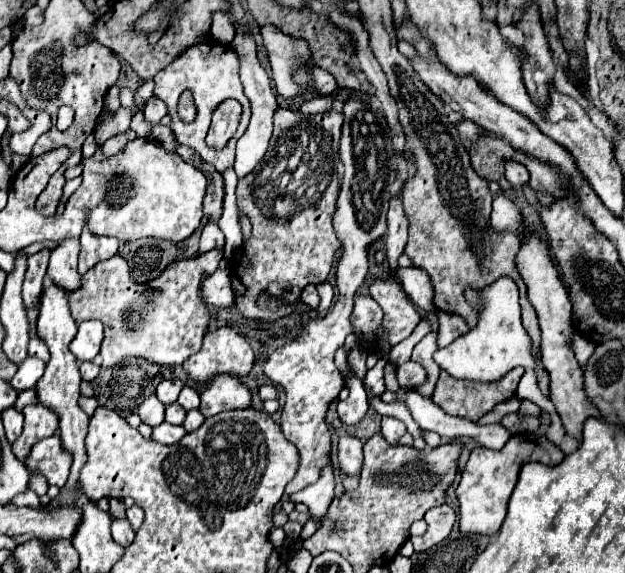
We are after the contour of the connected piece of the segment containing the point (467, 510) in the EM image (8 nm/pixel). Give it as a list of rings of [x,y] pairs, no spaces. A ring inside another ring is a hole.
[[[511,435],[501,451],[491,451],[477,447],[471,451],[467,465],[461,471],[461,481],[457,487],[459,501],[459,529],[463,535],[475,533],[491,537],[499,531],[507,515],[507,506],[511,491],[517,483],[517,475],[523,463],[537,461],[543,465],[557,465],[565,453],[543,435]]]

